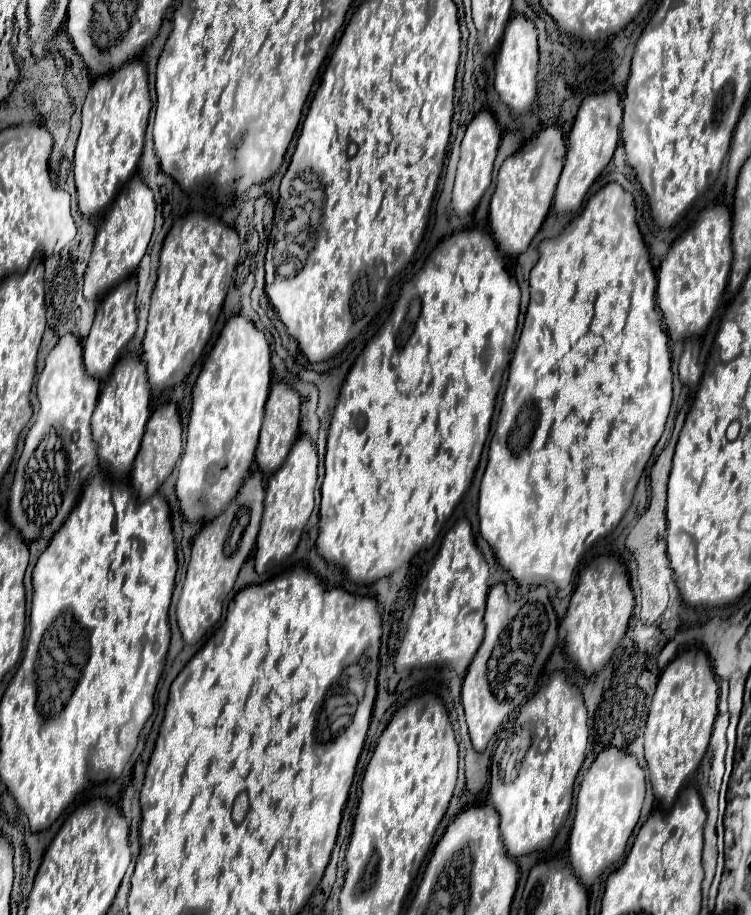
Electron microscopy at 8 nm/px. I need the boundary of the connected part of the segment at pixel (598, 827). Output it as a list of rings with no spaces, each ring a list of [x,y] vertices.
[[[615,747],[601,751],[589,771],[583,775],[573,829],[569,835],[571,867],[583,885],[593,885],[611,863],[621,861],[627,841],[639,821],[643,799],[645,771],[639,767],[637,759]]]

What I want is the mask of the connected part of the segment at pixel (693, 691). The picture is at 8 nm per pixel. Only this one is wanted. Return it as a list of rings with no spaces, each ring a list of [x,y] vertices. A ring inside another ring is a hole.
[[[703,651],[681,655],[663,671],[645,729],[645,759],[651,773],[651,787],[663,809],[671,809],[683,781],[699,767],[717,717],[719,685],[711,669],[711,661]]]

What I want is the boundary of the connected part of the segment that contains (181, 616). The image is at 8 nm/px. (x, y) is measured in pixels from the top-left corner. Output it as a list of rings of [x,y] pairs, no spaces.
[[[253,471],[239,489],[233,505],[229,505],[225,513],[217,517],[217,521],[205,525],[195,537],[185,587],[177,605],[177,623],[187,645],[195,645],[221,619],[223,601],[233,589],[237,575],[255,545],[263,513],[263,499],[263,477],[259,471]]]

